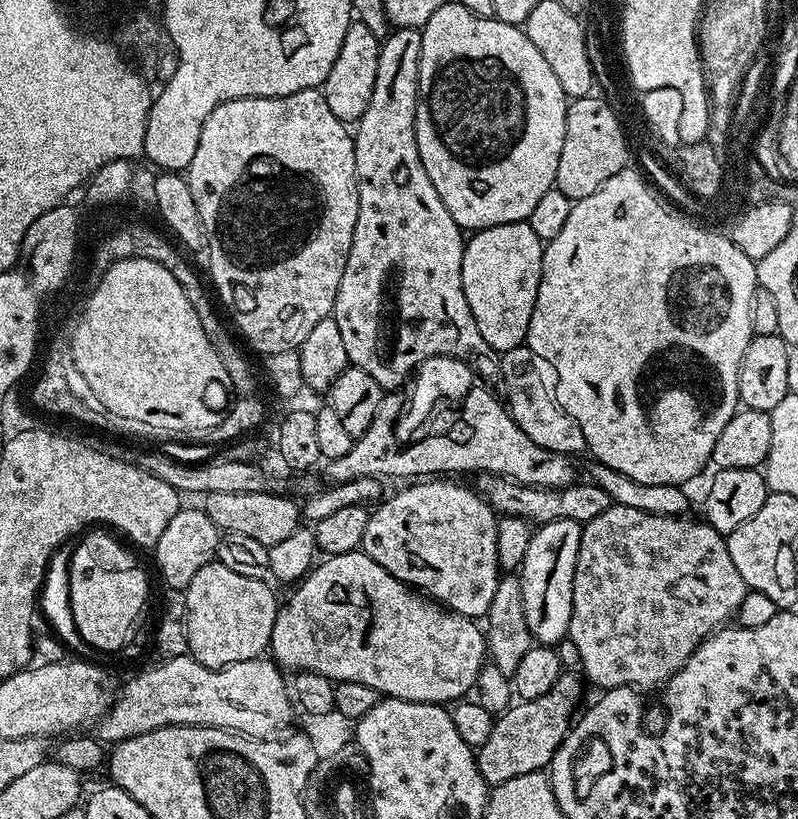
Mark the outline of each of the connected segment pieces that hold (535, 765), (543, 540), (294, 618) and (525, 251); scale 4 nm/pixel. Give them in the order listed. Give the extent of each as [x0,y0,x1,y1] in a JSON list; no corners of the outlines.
[[475,671,581,786],[518,520,582,646],[270,550,486,704],[462,222,544,354]]

